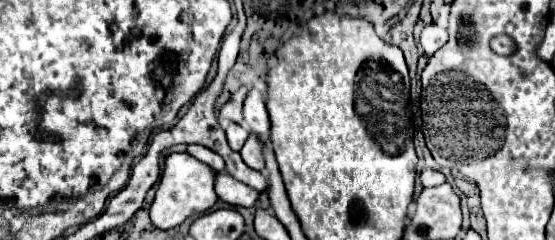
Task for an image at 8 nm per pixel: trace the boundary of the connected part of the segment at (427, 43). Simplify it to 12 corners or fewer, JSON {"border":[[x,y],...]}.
{"border":[[437,24],[423,28],[419,42],[431,56],[447,42],[447,30]]}

